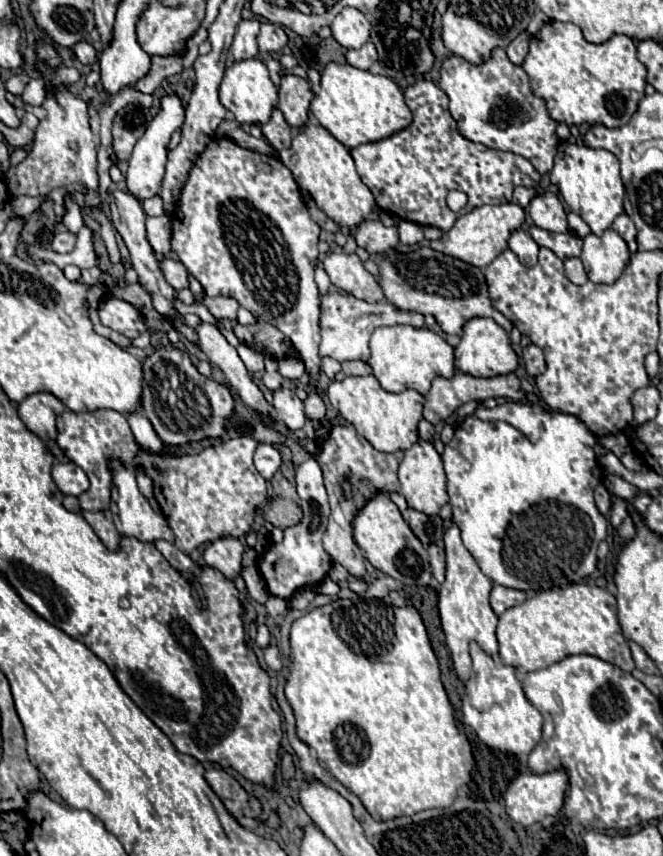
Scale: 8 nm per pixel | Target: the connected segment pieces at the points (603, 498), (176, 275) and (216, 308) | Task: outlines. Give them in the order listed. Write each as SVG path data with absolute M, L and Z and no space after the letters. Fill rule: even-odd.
M605 485L595 487L595 503L597 503L597 509L603 515L609 513L609 509L611 509L611 493L605 489Z
M165 257L163 261L161 261L161 269L163 269L163 275L165 275L165 279L169 281L169 285L175 289L175 291L181 291L181 289L187 289L189 287L189 273L187 273L187 269L179 263L179 261L175 261L175 259L171 259L171 257Z
M205 297L203 305L207 305L207 309L213 313L213 317L223 319L227 323L233 323L237 319L237 301L231 297Z

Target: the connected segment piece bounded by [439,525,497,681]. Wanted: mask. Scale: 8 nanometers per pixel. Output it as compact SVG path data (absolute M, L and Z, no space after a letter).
M451 525L445 531L446 573L445 581L439 589L439 615L445 631L445 641L451 651L451 658L457 675L465 681L471 673L471 657L469 657L469 641L477 641L489 655L497 655L497 615L489 605L489 593L493 581L485 577L473 559L473 555L465 549L461 541L461 529Z

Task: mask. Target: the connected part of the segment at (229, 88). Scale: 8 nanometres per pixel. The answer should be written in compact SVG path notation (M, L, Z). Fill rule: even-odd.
M247 59L247 61L233 63L225 71L225 77L219 89L219 99L223 107L231 111L235 121L245 123L245 125L263 125L265 121L269 121L271 111L277 105L277 87L271 83L265 63L257 59Z

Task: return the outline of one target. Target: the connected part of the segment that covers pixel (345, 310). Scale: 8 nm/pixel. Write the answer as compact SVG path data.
M329 291L327 295L321 297L321 345L319 345L319 357L331 357L339 363L343 361L369 361L369 339L375 329L379 327L391 327L391 325L413 325L413 327L423 327L423 315L415 311L401 311L389 301L381 303L367 303L361 301L353 295L339 293L339 291Z

